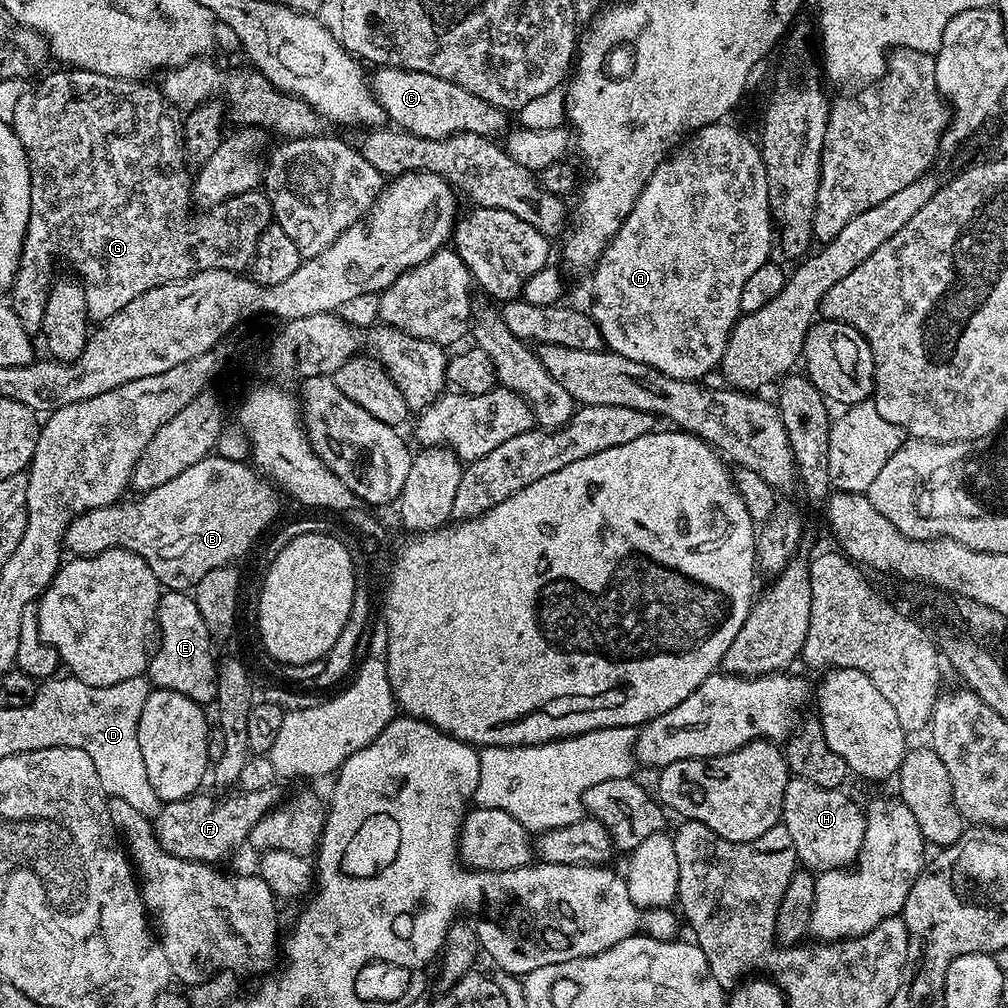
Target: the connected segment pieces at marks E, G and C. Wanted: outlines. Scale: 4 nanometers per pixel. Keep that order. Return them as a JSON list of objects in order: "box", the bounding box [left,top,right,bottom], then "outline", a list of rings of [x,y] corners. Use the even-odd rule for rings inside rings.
[{"box":[147,591,217,706],"outline":[[[165,591],[160,598],[158,628],[160,624],[160,649],[151,653],[147,679],[156,688],[169,688],[186,694],[198,705],[208,706],[216,699],[217,657],[212,657],[214,637],[202,620],[201,611],[188,592]]]},{"box":[10,67,274,334],"outline":[[[65,67],[60,71],[64,72],[52,72],[49,76],[42,77],[33,88],[31,85],[24,91],[22,98],[18,98],[18,106],[14,110],[14,118],[11,122],[12,129],[16,131],[18,142],[22,142],[22,146],[26,150],[28,169],[30,170],[30,218],[28,219],[28,229],[24,235],[24,245],[20,255],[20,265],[16,271],[16,280],[10,289],[10,303],[14,314],[18,314],[18,319],[22,322],[22,330],[26,330],[29,334],[40,332],[44,303],[48,297],[48,290],[54,283],[52,263],[55,260],[65,260],[77,272],[75,275],[84,288],[89,317],[96,322],[106,321],[114,314],[118,314],[118,310],[122,310],[127,304],[134,302],[134,298],[138,298],[146,290],[157,288],[160,284],[168,284],[172,280],[179,280],[182,276],[199,271],[205,272],[211,268],[239,274],[251,269],[252,259],[258,246],[258,238],[262,238],[262,230],[266,230],[266,226],[273,223],[274,220],[267,195],[260,190],[238,194],[228,200],[223,200],[221,204],[201,211],[199,213],[201,216],[192,216],[192,208],[194,209],[192,180],[182,151],[182,128],[178,120],[176,122],[172,117],[173,109],[163,95],[160,95],[154,88],[153,90],[147,88],[144,82],[110,78],[106,74],[94,74],[85,68]]]},{"box":[370,67,509,140],"outline":[[[377,67],[373,72],[376,73],[370,76],[372,92],[385,117],[393,120],[391,123],[397,129],[431,140],[444,140],[460,132],[496,138],[499,132],[504,134],[509,131],[509,113],[478,98],[478,94],[462,90],[462,86],[454,82],[446,82],[446,78],[434,78],[434,74],[422,74],[405,68]]]}]

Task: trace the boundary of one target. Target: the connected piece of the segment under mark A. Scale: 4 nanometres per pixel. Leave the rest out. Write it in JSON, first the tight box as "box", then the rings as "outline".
{"box":[590,122,774,381],"outline":[[[721,122],[702,126],[691,137],[684,141],[675,152],[663,160],[654,170],[650,182],[642,190],[642,194],[634,202],[630,214],[622,222],[618,234],[604,248],[600,261],[596,264],[592,276],[592,305],[590,311],[596,324],[600,327],[600,333],[604,338],[607,351],[622,354],[622,358],[634,358],[634,362],[642,362],[670,378],[679,380],[703,381],[713,371],[719,369],[720,359],[726,350],[726,344],[735,327],[736,321],[740,319],[740,303],[742,302],[742,290],[746,287],[750,274],[758,270],[758,266],[769,263],[768,256],[774,252],[774,221],[772,210],[768,207],[768,183],[766,182],[766,166],[762,162],[759,143],[752,140],[740,128],[728,124],[732,122]]]}

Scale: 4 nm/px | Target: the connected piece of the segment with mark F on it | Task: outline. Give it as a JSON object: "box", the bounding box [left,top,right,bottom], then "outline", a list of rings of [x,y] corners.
{"box":[154,784,282,862],"outline":[[[276,784],[266,786],[266,790],[237,791],[236,796],[225,800],[215,800],[212,796],[197,794],[181,800],[170,800],[154,818],[156,837],[162,846],[174,858],[217,862],[222,856],[228,856],[241,843],[247,841],[250,830],[266,818],[266,814],[282,802],[279,787]]]}

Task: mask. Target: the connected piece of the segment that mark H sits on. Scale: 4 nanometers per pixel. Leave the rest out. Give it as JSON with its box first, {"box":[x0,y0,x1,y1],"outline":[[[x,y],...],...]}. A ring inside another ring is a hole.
{"box":[782,778,866,873],"outline":[[[806,778],[789,779],[786,786],[782,823],[790,830],[790,838],[794,838],[797,861],[813,873],[846,868],[860,858],[866,816],[846,793],[838,788],[814,786],[814,782],[806,782]]]}

